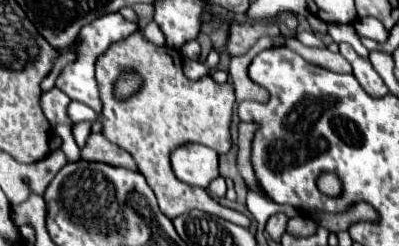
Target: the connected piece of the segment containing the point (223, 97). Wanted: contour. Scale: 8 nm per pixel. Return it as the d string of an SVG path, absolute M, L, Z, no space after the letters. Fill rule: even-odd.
M139 32L127 36L125 40L115 42L107 52L97 58L95 77L99 86L99 96L103 102L101 124L103 136L127 150L139 166L139 172L153 186L153 192L159 200L159 208L171 220L179 214L191 210L203 210L215 218L227 220L244 228L249 227L249 218L231 208L221 206L213 200L207 190L187 186L177 180L169 156L171 152L187 142L205 144L219 154L225 154L231 146L229 138L229 122L231 110L235 104L235 88L229 84L217 84L211 76L203 76L201 80L189 80L181 70L181 54L173 52L167 46L157 48L149 44ZM123 70L135 70L141 78L141 88L131 98L119 100L115 98L115 82L119 80Z

